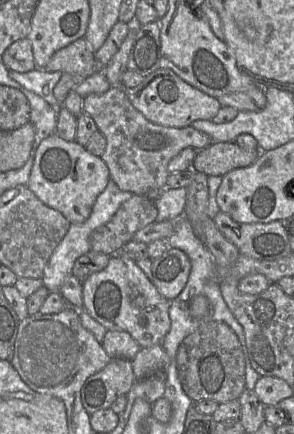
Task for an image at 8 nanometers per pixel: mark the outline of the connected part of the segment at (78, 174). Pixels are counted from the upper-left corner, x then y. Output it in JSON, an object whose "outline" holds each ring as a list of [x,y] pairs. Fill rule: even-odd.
{"outline":[[[56,133],[42,140],[37,147],[27,187],[45,205],[62,213],[71,224],[79,224],[89,218],[97,197],[104,191],[110,179],[108,166],[101,157],[92,155],[75,141],[69,142],[60,138]]]}

